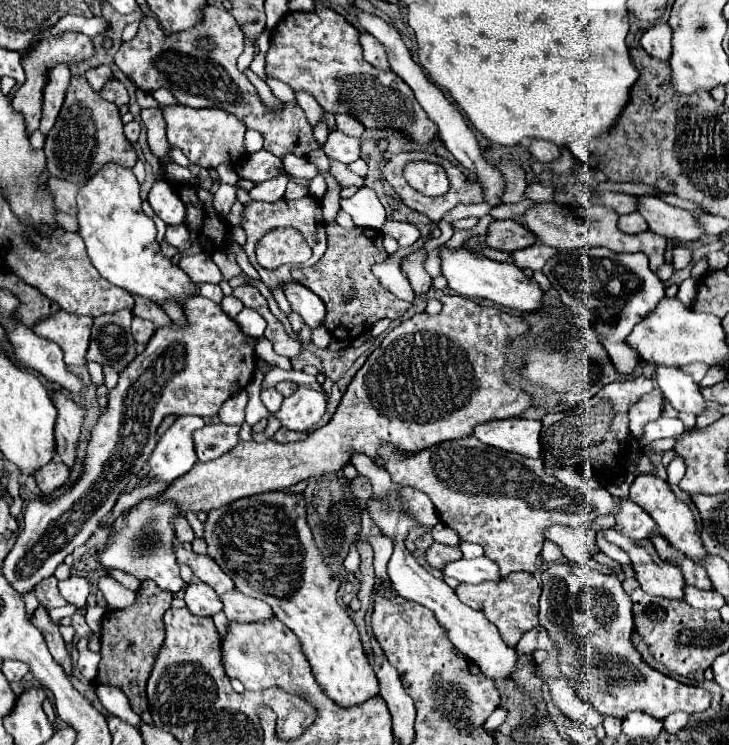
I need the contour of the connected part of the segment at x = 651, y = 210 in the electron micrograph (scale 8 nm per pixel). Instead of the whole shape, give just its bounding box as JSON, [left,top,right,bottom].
[638,196,706,244]

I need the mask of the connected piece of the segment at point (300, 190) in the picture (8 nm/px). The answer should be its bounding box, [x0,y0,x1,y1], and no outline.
[284,180,308,200]

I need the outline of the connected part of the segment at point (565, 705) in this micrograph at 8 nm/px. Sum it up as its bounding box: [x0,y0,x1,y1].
[546,678,602,728]

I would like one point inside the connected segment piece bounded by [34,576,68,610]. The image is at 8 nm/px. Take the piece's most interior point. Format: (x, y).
(46, 591)

